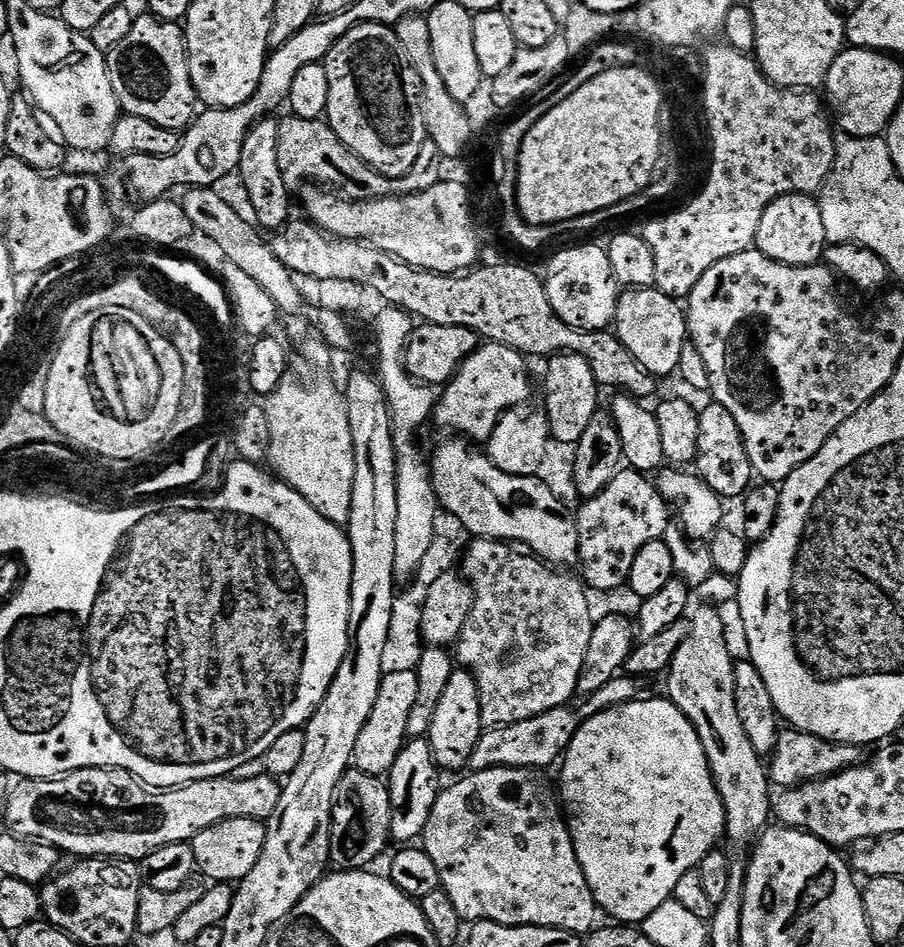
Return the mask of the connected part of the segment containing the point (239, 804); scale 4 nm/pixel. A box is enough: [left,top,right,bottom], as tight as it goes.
[4,768,282,862]

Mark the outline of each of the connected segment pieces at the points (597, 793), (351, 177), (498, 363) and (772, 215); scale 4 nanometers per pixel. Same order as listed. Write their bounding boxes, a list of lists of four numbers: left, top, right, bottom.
[[558,698,725,926],[278,115,389,198],[434,342,532,442],[755,194,828,266]]

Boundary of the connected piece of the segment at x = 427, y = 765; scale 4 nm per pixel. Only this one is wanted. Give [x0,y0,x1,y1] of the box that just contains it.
[386,738,442,846]

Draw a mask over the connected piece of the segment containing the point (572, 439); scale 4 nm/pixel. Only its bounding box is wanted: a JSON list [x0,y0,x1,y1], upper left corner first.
[542,354,601,446]

